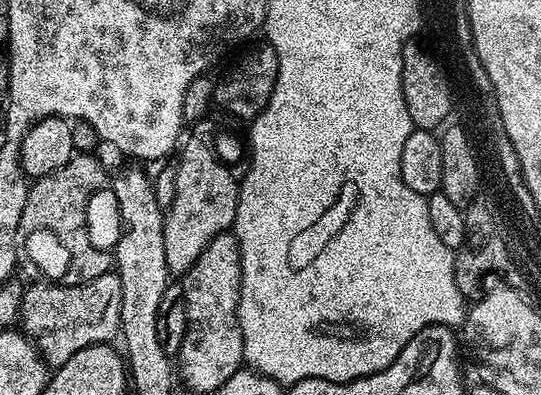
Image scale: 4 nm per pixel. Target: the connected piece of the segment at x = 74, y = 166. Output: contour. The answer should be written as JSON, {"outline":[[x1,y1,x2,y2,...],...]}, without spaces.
{"outline":[[92,153,73,154,72,160,62,165,62,169,54,169,54,173,35,180,26,193,19,230,24,233,49,230,69,250,72,257,78,257,83,251,91,252,93,247,88,235,87,202,94,192,104,189,110,179,110,175,104,172,103,165,95,157]]}

